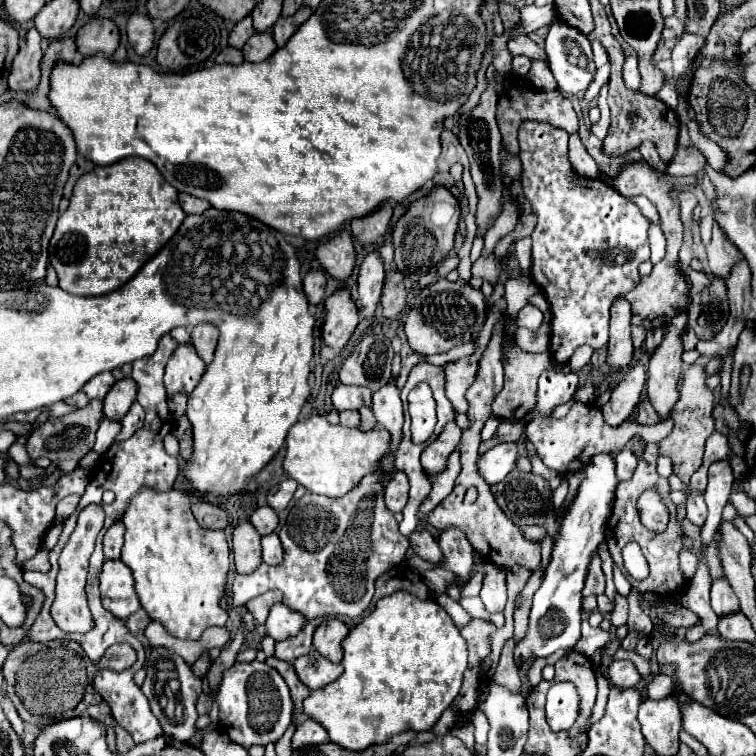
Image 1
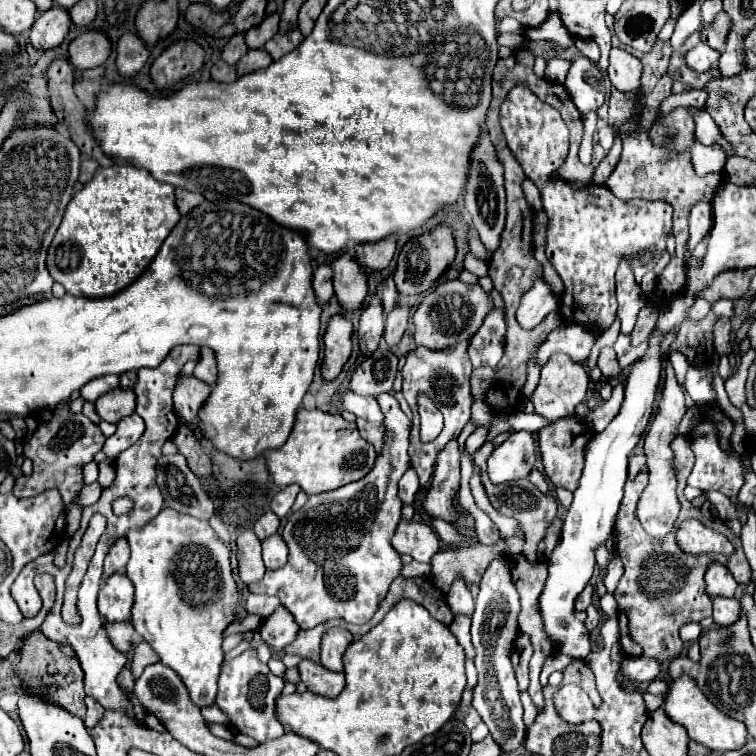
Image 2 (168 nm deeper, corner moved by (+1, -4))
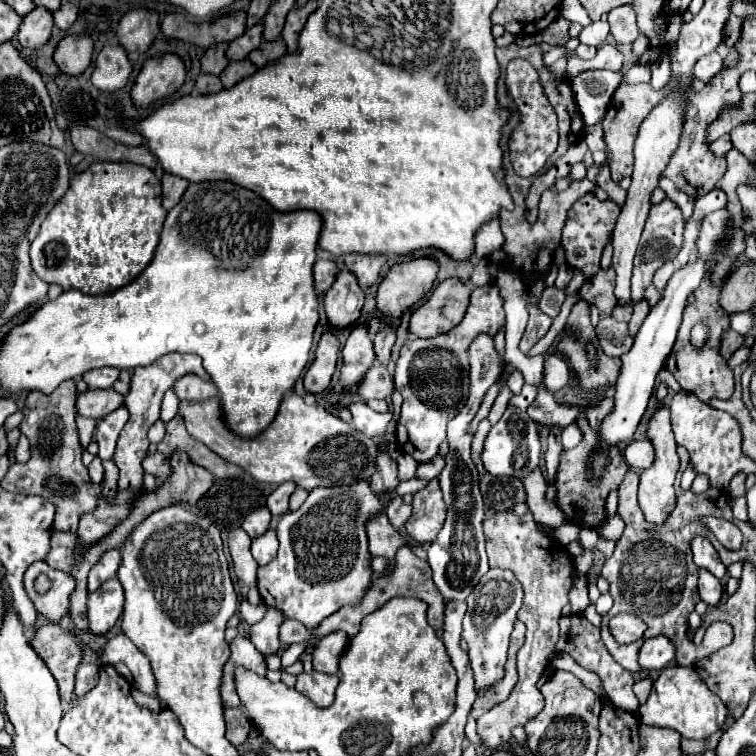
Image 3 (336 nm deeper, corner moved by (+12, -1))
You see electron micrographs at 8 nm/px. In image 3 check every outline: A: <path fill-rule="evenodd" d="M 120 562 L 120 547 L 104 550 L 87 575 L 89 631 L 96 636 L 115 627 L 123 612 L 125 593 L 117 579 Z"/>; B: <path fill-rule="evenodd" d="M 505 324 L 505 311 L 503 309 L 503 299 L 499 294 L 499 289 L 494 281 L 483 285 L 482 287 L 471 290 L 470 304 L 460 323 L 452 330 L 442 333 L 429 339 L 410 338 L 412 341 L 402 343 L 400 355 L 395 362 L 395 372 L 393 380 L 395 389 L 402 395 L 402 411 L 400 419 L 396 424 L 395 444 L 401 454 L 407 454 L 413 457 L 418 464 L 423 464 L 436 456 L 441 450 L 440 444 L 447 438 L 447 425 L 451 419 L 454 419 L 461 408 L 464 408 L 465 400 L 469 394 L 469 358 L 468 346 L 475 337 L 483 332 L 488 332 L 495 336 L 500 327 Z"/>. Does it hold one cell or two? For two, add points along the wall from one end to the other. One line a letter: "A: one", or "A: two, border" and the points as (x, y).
A: two, border (116, 578), (104, 580), (89, 594)
B: one

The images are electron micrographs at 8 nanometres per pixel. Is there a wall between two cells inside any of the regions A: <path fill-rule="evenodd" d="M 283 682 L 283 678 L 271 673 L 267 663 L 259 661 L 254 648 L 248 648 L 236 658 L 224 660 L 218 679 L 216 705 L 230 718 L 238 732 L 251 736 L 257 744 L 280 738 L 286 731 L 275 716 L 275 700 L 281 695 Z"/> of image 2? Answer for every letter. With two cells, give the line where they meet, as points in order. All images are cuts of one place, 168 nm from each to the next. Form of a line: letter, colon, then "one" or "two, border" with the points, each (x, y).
A: one

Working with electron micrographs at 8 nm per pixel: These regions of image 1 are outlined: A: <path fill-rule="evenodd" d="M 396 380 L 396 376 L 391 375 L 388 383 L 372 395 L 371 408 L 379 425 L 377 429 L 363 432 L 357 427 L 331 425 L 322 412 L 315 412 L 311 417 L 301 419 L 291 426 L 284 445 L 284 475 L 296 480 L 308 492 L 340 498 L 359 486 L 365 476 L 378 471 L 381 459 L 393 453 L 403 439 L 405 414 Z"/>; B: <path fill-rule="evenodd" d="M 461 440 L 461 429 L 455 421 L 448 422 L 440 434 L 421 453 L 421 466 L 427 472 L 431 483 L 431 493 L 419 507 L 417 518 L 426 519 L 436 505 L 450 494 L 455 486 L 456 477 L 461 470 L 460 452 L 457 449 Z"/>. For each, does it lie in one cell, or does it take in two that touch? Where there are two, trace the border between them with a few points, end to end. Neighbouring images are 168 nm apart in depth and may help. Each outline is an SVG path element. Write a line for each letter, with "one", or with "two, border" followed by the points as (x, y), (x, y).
A: two, border (379, 427), (383, 427), (389, 435), (390, 452)
B: two, border (456, 449), (448, 456), (442, 470), (427, 473)

